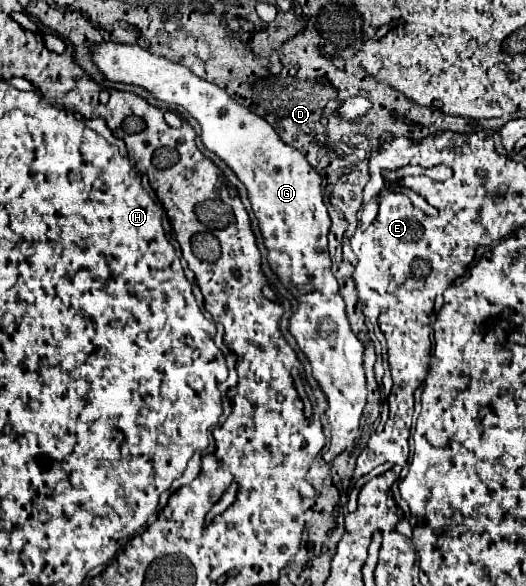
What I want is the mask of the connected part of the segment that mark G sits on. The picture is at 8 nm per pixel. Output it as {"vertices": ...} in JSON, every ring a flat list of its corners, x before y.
{"vertices":[[121,43,95,47,93,61,109,81,145,87,159,101,187,109,201,123,203,145,219,155,245,183,269,249,269,265,299,301,299,311,289,319,289,331,297,339,301,351,309,357,313,377,319,381,329,401,327,417,331,423,331,447,323,459,331,461,359,437,359,419,362,418,368,392,363,373,363,343,349,327,345,301,341,299,337,279,331,273,331,259,327,251,331,221,319,189,319,173,295,147,283,143,277,131,263,117,235,103,225,89,199,79,181,63,171,63,141,49,139,45]]}

